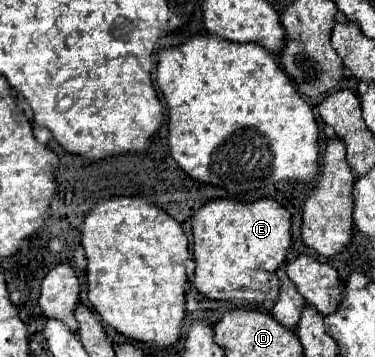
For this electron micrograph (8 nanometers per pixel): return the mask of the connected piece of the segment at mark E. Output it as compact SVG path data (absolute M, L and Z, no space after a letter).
M264 197L264 199L258 199L254 203L244 203L244 201L238 201L238 199L208 199L206 203L202 203L202 207L194 213L192 217L192 231L194 231L194 261L196 261L196 277L194 277L194 285L196 289L206 295L208 299L220 299L220 301L238 301L242 305L262 305L264 301L276 301L276 295L278 295L278 289L280 289L280 283L278 283L278 277L274 275L276 273L276 265L284 263L286 261L286 253L292 245L292 239L290 239L290 211L284 209L278 201L270 199L270 197Z

